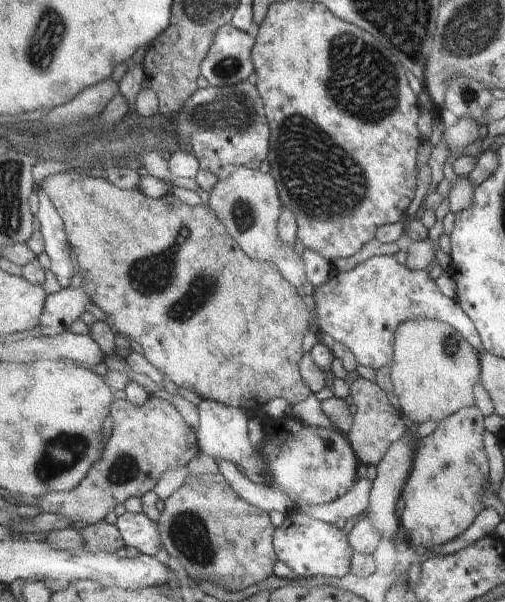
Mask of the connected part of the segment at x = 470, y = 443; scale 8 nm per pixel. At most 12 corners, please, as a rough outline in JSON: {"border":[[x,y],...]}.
{"border":[[474,404],[414,440],[399,533],[442,552],[485,508]]}

